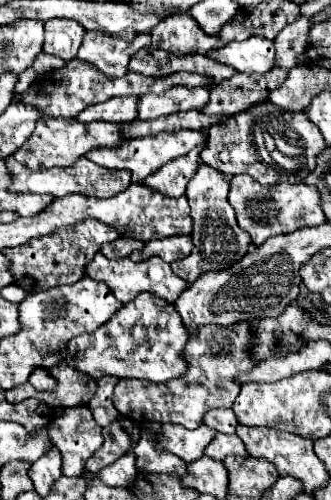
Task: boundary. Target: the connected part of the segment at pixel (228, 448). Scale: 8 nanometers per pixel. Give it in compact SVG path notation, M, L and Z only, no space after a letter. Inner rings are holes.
M217 433L215 439L205 447L205 455L209 455L209 457L221 461L221 459L227 457L227 455L247 457L247 451L243 449L243 441L239 441L239 437Z

